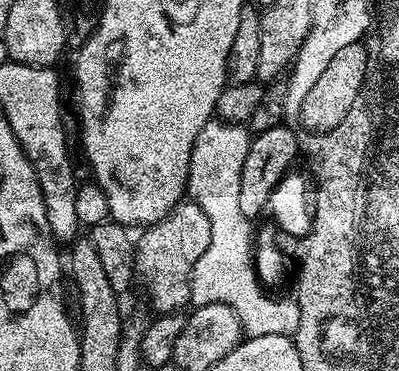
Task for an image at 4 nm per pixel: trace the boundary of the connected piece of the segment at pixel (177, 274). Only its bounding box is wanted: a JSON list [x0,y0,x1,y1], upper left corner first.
[135,199,210,314]

